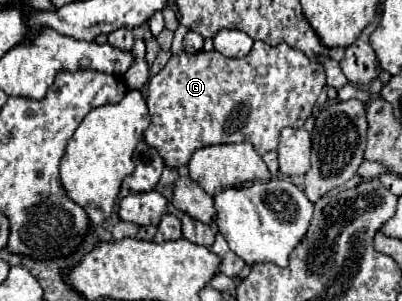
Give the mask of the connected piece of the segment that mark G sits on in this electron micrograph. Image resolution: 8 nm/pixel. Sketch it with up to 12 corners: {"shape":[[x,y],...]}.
{"shape":[[287,44],[175,54],[147,86],[149,146],[261,156],[303,128],[325,70]]}

